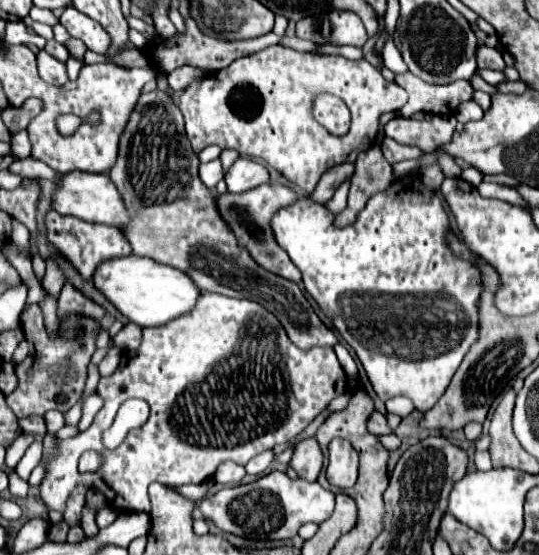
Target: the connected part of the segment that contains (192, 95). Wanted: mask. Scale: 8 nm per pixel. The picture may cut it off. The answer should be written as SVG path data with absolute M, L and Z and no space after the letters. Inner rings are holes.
M271 45L247 57L239 57L227 69L205 75L203 81L191 83L177 99L177 105L185 117L187 137L193 151L199 153L207 145L219 145L221 149L237 149L239 155L263 159L267 165L277 169L287 181L295 183L307 195L313 193L323 173L349 161L355 163L361 151L369 149L377 137L379 117L385 111L399 111L407 103L407 93L397 83L389 83L379 69L365 59L349 61L341 55L311 55L299 53L281 45ZM319 93L331 93L341 97L351 109L351 129L337 137L319 125L311 113L311 105Z

